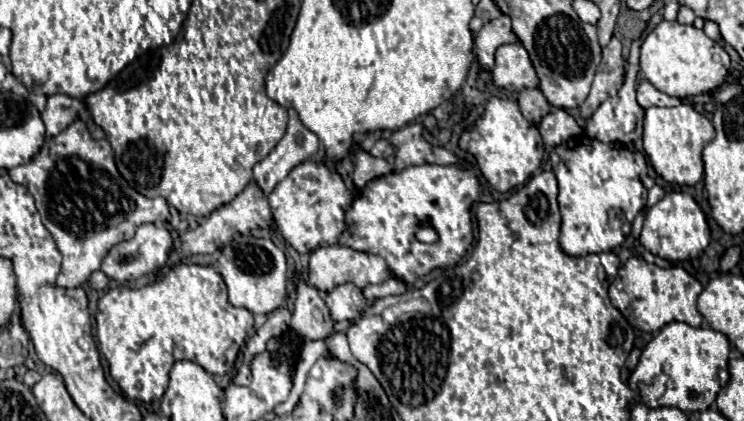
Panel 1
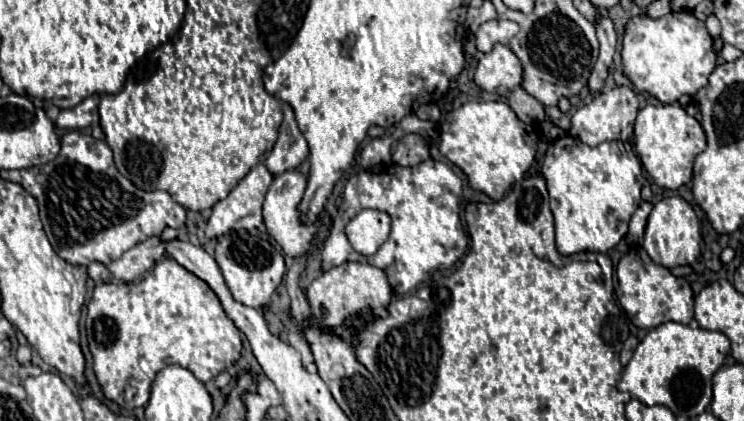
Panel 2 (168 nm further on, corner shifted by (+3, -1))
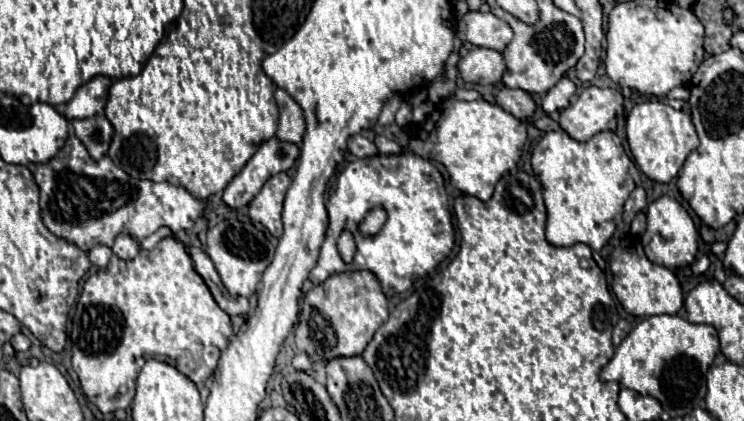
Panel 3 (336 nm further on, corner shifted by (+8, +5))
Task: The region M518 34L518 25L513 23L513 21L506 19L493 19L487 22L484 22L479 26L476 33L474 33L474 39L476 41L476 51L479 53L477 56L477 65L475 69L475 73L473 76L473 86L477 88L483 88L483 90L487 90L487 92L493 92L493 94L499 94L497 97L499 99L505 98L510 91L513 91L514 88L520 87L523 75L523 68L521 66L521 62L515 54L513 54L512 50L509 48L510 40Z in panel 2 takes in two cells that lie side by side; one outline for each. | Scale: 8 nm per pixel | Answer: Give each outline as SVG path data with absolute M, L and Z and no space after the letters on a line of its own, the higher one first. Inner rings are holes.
M493 19L484 22L473 34L476 41L476 51L482 54L491 52L497 44L508 46L516 34L518 34L518 25L513 21Z
M497 44L493 47L491 52L479 54L476 59L478 62L473 76L473 86L475 86L475 88L479 86L479 88L483 88L483 90L487 90L487 92L499 94L499 96L493 97L503 99L510 91L513 91L514 88L520 87L523 68L519 58L513 54L509 46Z

